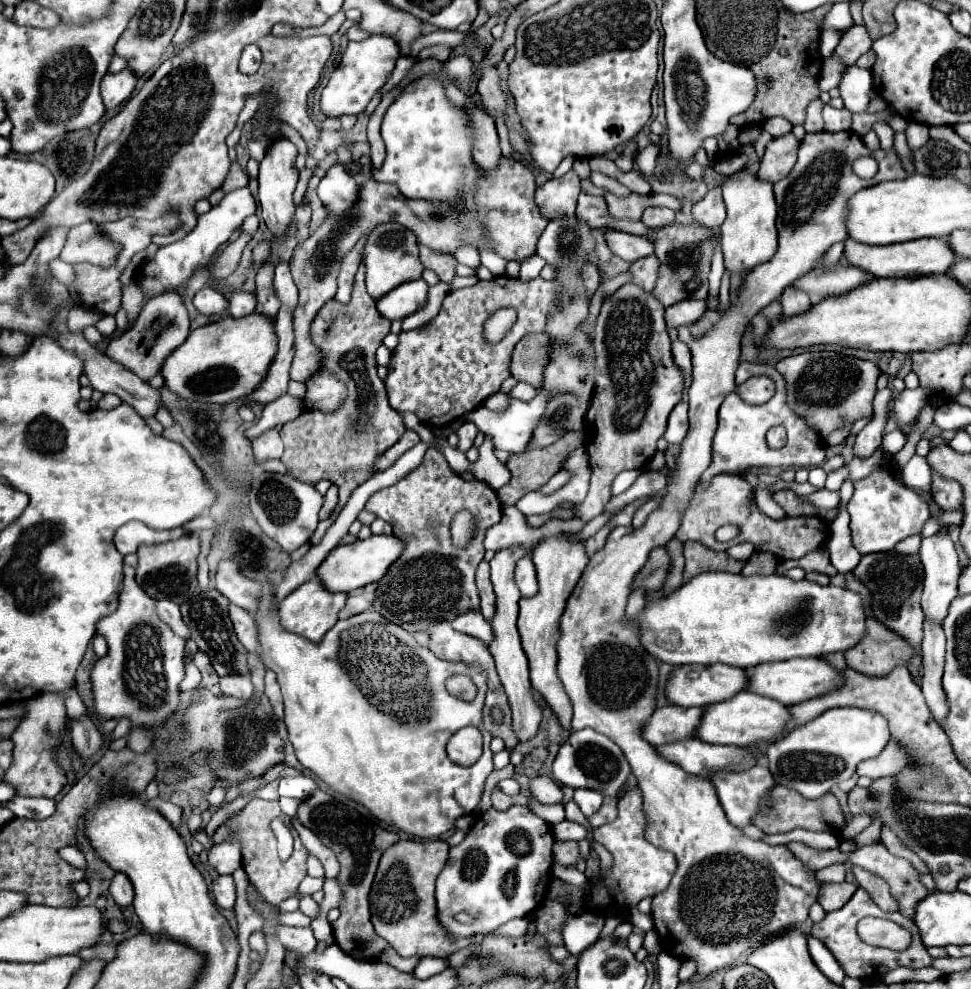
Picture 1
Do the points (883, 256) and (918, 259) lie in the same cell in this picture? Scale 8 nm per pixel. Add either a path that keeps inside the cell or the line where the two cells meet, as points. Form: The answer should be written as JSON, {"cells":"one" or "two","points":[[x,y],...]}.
{"cells":"one","points":[[901,261]]}

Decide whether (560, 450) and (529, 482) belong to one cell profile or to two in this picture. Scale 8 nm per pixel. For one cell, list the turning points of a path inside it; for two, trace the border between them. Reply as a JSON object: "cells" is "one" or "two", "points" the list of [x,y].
{"cells":"one","points":[[538,458]]}

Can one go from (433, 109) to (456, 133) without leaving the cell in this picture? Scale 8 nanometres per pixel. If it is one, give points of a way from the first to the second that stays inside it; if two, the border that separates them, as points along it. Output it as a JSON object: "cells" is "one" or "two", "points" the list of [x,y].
{"cells":"one","points":[[444,120]]}

